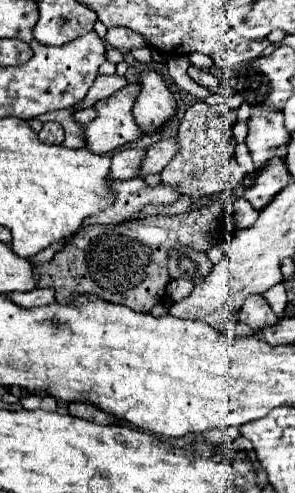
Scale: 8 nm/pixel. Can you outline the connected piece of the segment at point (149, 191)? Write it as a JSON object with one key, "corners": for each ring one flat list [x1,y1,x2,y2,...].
{"corners":[[133,178,133,180,125,180,125,182,111,182,111,190,117,192,115,204,95,216,89,216,83,222,83,226,127,222,127,220,133,220,135,214,145,204,169,204,181,196,177,190,173,190,165,184,149,188,141,178]]}

